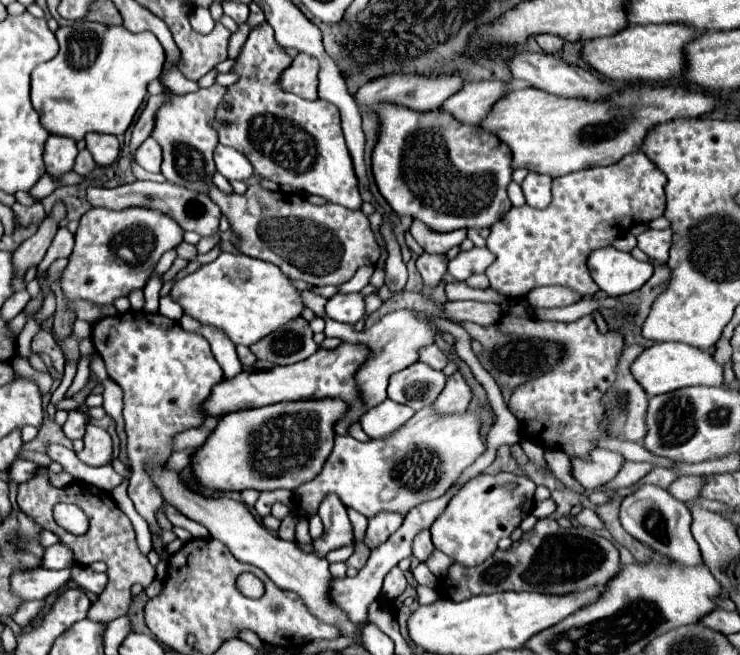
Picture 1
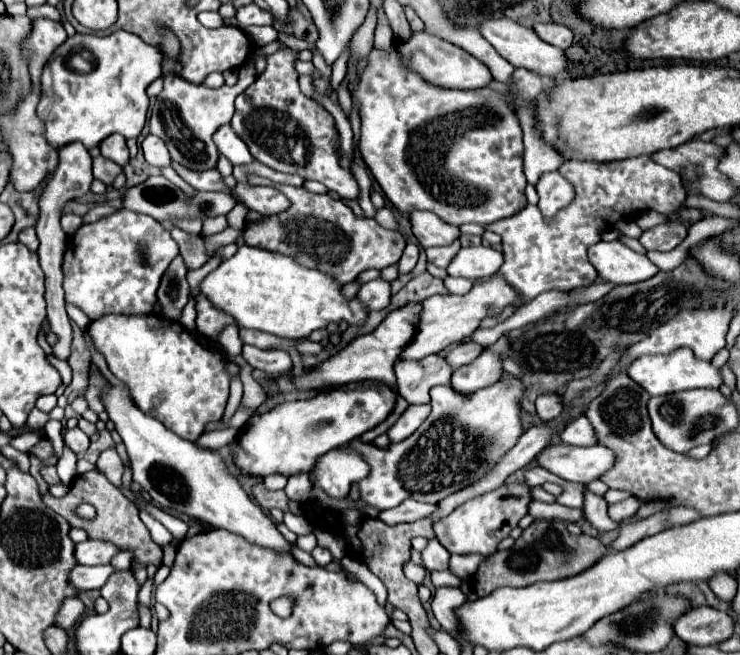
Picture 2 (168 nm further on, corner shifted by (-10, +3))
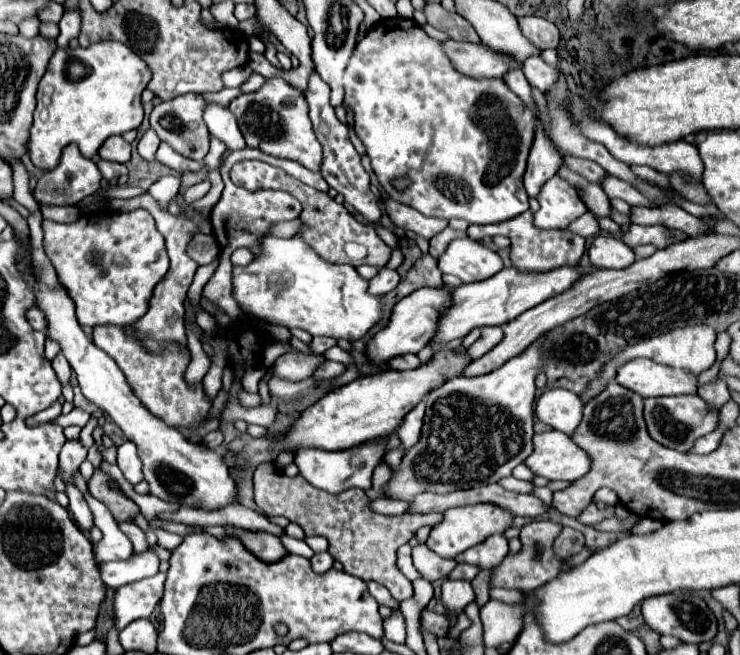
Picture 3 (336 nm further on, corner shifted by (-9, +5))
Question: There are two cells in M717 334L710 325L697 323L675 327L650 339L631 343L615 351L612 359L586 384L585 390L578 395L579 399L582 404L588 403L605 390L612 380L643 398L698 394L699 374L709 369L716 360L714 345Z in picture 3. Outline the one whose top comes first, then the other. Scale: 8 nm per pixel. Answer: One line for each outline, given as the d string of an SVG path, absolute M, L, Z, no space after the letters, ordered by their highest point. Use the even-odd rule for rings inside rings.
M703 323L690 324L684 327L675 327L665 333L651 337L650 339L641 340L631 343L624 348L615 351L612 359L608 363L605 363L601 370L597 372L596 376L586 384L585 390L580 393L579 399L582 404L588 403L593 397L599 395L601 391L608 387L608 383L612 382L617 376L617 371L620 367L625 366L629 360L645 357L653 359L656 363L662 363L663 365L671 367L679 367L687 369L693 375L701 374L709 369L716 360L715 342L718 332L715 332L713 327Z
M645 357L625 363L614 381L643 398L698 394L698 375L687 369L656 363Z

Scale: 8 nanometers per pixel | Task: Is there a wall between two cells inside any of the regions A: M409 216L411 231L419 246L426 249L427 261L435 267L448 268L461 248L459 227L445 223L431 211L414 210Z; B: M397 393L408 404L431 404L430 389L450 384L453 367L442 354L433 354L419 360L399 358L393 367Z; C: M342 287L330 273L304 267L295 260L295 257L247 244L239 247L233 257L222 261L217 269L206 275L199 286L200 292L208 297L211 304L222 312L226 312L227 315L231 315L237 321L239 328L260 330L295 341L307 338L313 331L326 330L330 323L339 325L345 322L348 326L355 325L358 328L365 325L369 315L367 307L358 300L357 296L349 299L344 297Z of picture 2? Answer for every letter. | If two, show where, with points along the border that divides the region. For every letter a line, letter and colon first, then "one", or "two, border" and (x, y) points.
A: two, border (457, 239), (448, 244), (429, 246), (426, 249)
B: one
C: one

